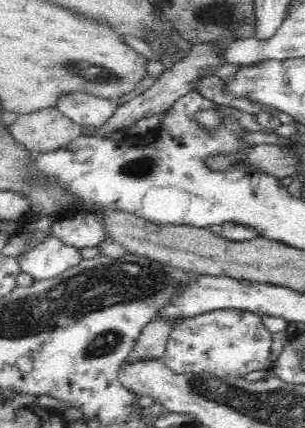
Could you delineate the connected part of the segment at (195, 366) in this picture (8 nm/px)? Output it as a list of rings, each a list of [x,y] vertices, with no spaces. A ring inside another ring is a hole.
[[[234,308],[181,320],[171,329],[165,347],[161,362],[177,375],[207,372],[217,377],[243,378],[251,371],[267,371],[269,367],[272,371],[277,363],[271,359],[273,333],[264,325],[262,316]]]

